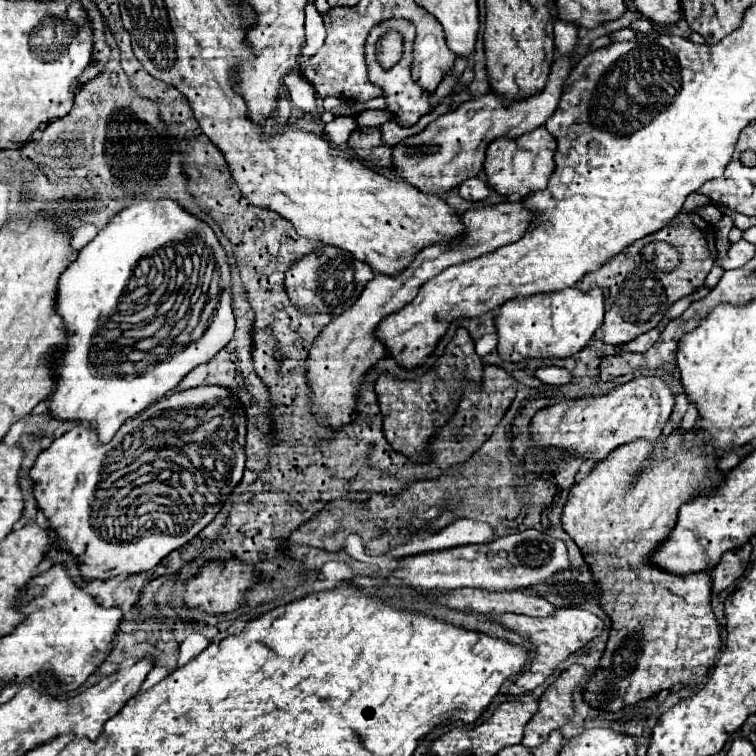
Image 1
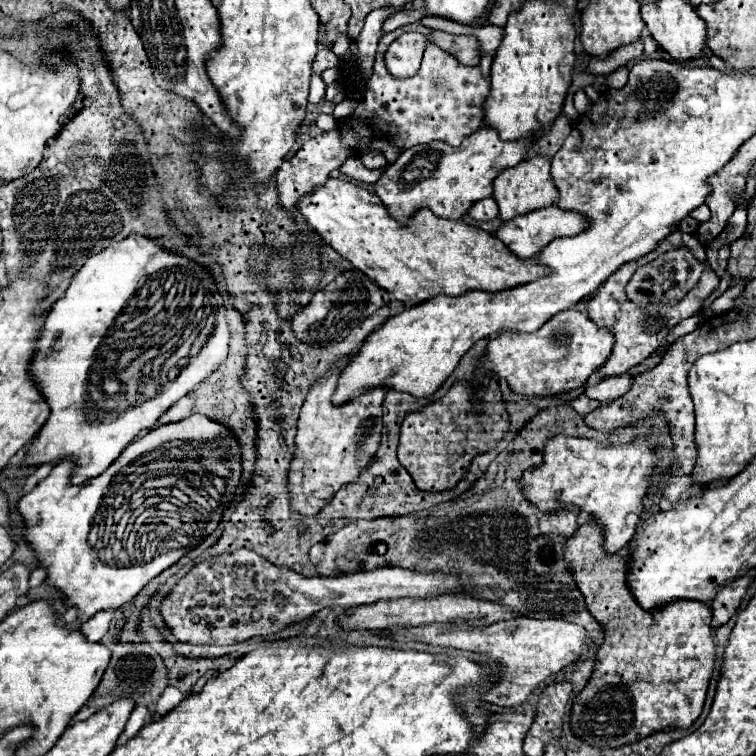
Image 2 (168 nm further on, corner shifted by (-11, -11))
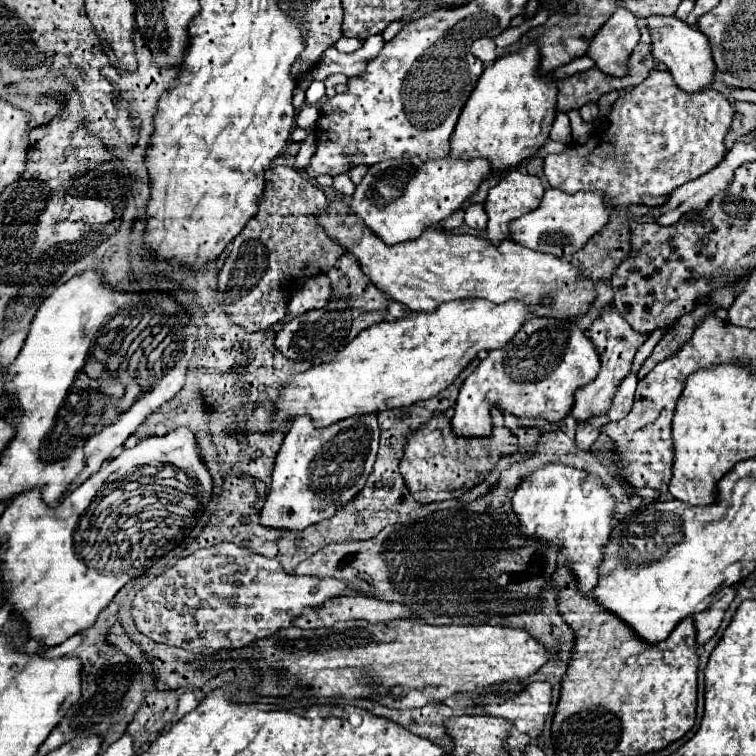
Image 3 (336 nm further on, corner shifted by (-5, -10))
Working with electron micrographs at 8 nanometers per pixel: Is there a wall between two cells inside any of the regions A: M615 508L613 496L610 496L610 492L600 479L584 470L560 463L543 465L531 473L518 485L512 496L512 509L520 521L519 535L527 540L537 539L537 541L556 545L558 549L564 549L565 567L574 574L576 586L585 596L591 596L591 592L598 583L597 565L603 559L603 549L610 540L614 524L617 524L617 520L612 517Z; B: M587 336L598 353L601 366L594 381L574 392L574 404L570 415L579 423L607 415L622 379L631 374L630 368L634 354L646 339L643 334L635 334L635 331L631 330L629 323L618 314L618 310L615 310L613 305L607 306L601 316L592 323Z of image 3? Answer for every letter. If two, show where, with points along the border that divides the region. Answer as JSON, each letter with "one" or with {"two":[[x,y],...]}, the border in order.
{"A":"one","B":"one"}

